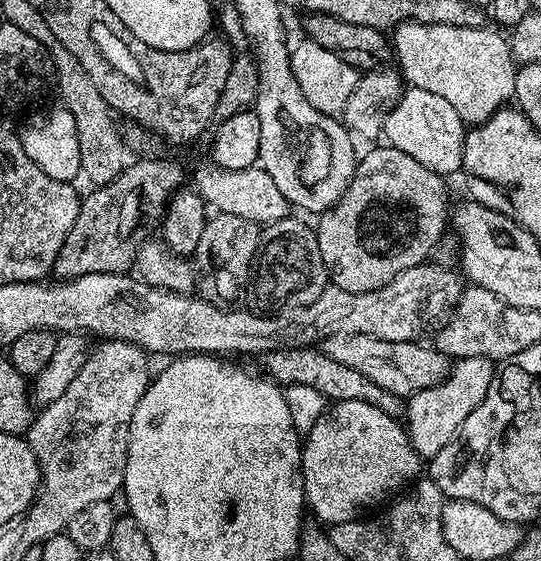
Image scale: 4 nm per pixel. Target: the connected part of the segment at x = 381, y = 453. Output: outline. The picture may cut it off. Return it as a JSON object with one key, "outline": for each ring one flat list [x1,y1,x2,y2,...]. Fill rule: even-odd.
{"outline":[[333,402,302,441,302,486,306,505,309,512,311,509,319,517,317,520,327,526,357,521,370,511,365,509,389,502,421,474,418,473,421,469,423,472,423,458,412,447,403,422,368,403]]}

